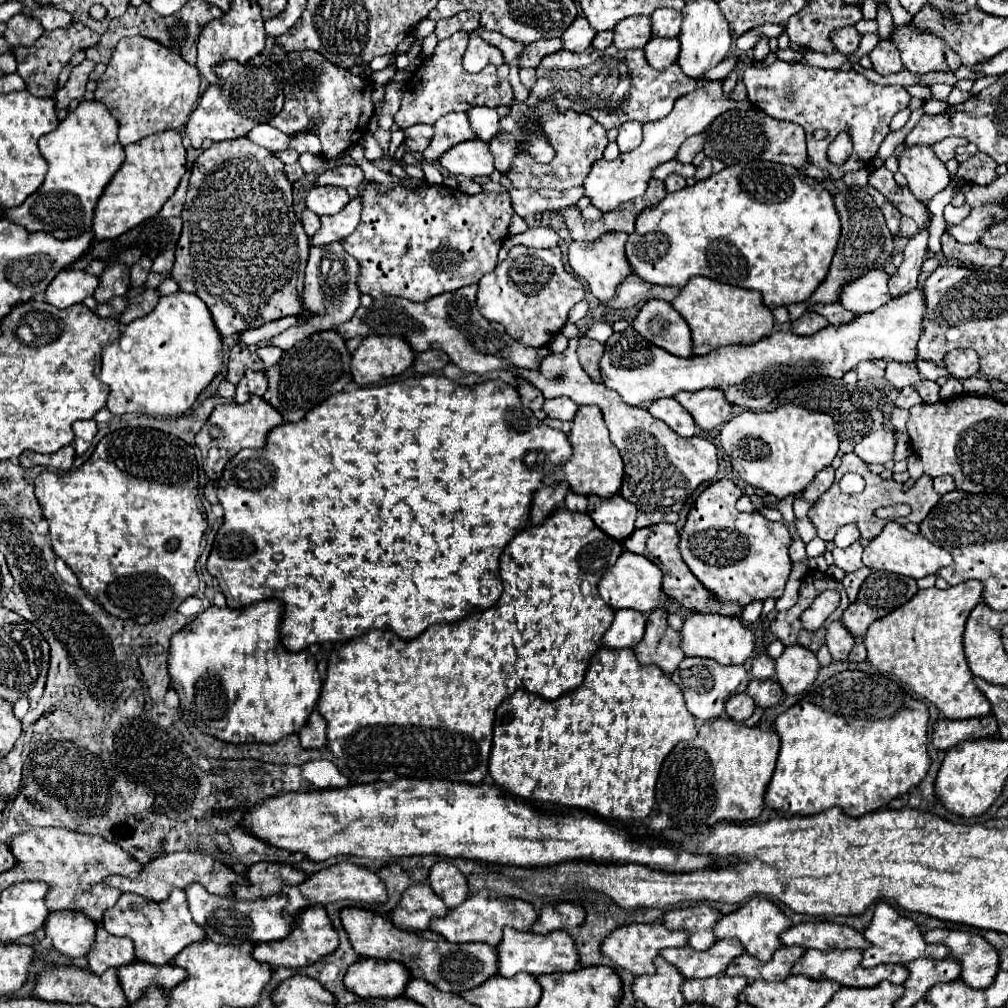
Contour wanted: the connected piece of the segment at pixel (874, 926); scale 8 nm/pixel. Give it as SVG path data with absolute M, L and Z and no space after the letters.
M878 902L876 910L874 910L874 918L870 922L870 926L866 928L866 938L870 940L870 948L864 952L864 960L862 966L878 966L878 964L908 964L912 960L918 958L936 958L942 960L950 954L950 950L946 950L944 944L926 944L922 938L920 928L906 916L902 916L894 906L890 906L888 902Z

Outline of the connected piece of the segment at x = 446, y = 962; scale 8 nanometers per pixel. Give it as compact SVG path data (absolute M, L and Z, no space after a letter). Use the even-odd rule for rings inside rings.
M344 908L340 912L344 930L362 958L376 960L396 960L404 964L414 978L422 978L444 992L462 994L474 986L484 984L488 978L498 974L498 950L488 944L452 944L442 936L436 940L426 940L416 932L398 930L388 918L372 914L364 908Z

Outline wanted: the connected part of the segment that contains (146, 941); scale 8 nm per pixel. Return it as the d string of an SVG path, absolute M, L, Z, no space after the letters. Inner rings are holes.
M174 890L166 902L150 902L138 894L122 894L120 900L104 912L102 926L114 936L130 938L134 942L138 960L154 966L172 964L174 956L184 950L184 946L202 942L206 938L204 930L192 920L184 890Z

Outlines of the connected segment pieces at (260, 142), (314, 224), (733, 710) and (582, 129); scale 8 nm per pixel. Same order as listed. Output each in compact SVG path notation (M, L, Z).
M268 124L256 126L254 130L250 130L250 134L246 138L250 142L254 142L256 146L262 146L262 148L266 148L270 152L282 152L282 150L288 148L288 142L290 142L288 134L282 134L280 130L270 128Z
M304 210L302 212L302 226L304 226L304 230L306 230L306 234L308 236L312 236L316 230L318 230L318 226L320 226L320 218L312 212L312 210Z
M736 694L734 698L730 698L726 702L726 714L728 714L728 718L734 720L734 722L738 722L738 724L744 722L744 720L748 720L752 716L754 708L756 708L754 700L748 698L748 694Z
M550 106L542 112L540 124L542 124L544 138L550 142L556 156L550 164L538 164L530 158L530 154L526 154L524 142L518 140L518 144L516 144L518 156L514 158L514 162L508 170L508 178L510 178L512 186L514 188L550 188L550 190L568 190L572 186L582 186L586 174L590 172L590 166L598 158L602 158L604 148L608 146L606 130L588 114L574 112L574 110L562 112L556 106Z

